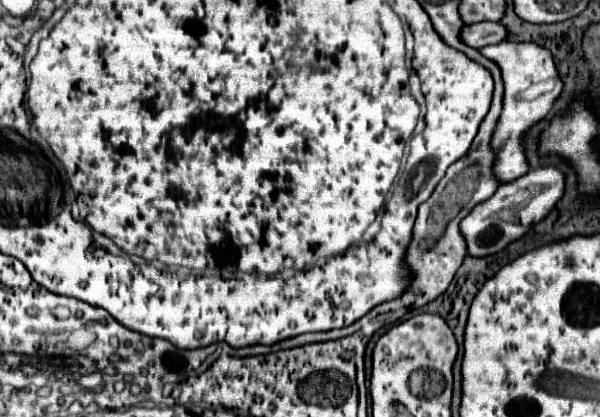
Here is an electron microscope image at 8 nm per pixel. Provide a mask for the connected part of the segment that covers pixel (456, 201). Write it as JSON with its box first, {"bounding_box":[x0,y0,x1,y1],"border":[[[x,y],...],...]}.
{"bounding_box":[382,21,504,325],"border":[[[432,21],[434,29],[440,33],[440,37],[454,49],[466,53],[472,61],[484,65],[486,69],[490,69],[492,77],[494,77],[494,99],[492,99],[492,113],[488,113],[480,125],[480,137],[474,137],[468,153],[458,159],[448,171],[446,177],[438,183],[438,189],[432,193],[432,197],[420,205],[418,209],[418,219],[414,225],[414,239],[408,247],[408,265],[414,269],[414,273],[418,273],[418,277],[414,279],[414,285],[410,285],[410,289],[406,293],[402,293],[402,297],[394,299],[394,301],[386,301],[386,317],[382,321],[382,325],[386,323],[394,323],[400,317],[404,317],[404,313],[408,313],[410,309],[418,309],[422,305],[426,305],[428,301],[434,301],[438,295],[442,295],[454,273],[458,271],[458,267],[462,265],[468,249],[466,249],[466,239],[460,231],[460,221],[472,211],[474,205],[486,201],[488,197],[494,195],[494,191],[498,189],[500,181],[494,173],[494,163],[496,163],[496,151],[492,147],[492,135],[498,123],[498,117],[502,113],[502,95],[504,95],[504,83],[502,83],[502,71],[500,67],[492,61],[486,59],[478,49],[468,47],[460,33],[466,27],[464,21]]]}

